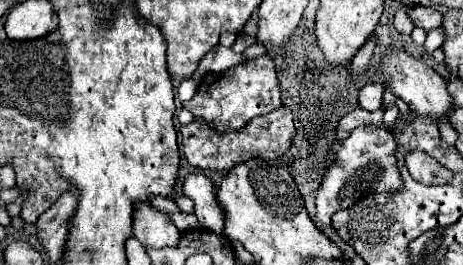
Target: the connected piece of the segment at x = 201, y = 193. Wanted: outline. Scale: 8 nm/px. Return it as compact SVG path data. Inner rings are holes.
M187 174L183 194L195 202L195 216L205 230L223 234L223 210L215 200L215 188L205 174Z

